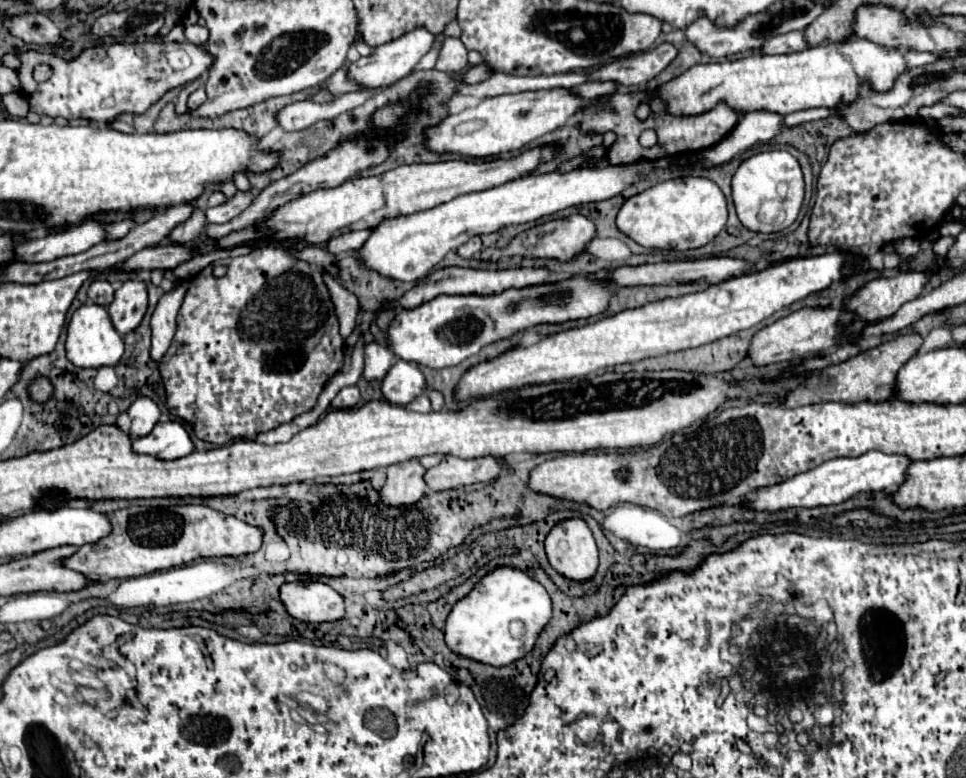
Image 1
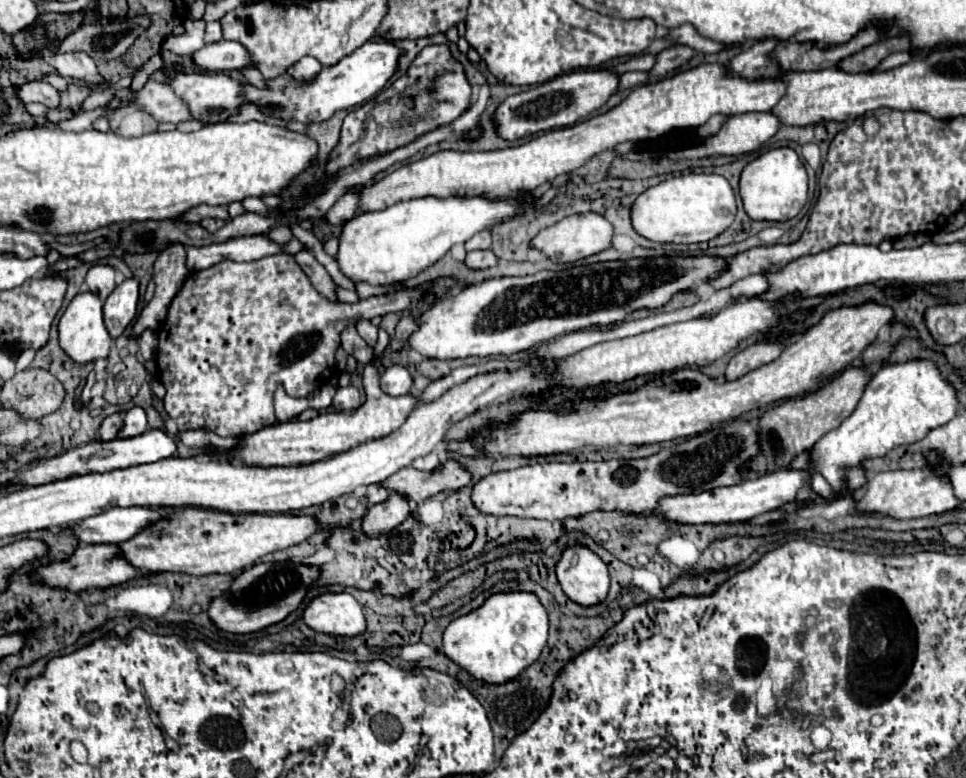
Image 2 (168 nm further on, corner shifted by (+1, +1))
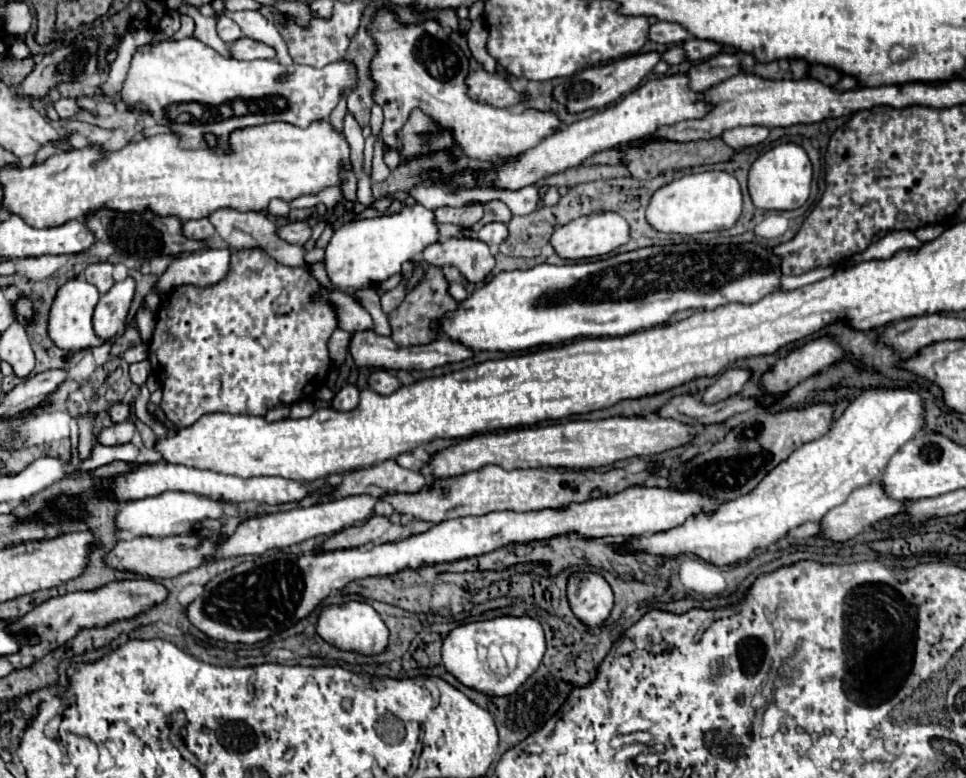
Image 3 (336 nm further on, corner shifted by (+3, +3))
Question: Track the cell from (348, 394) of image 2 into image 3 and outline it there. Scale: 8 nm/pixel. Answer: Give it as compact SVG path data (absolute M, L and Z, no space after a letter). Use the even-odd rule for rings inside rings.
M348 384L344 386L332 400L332 408L334 410L342 410L342 412L348 412L348 410L354 410L358 406L358 388Z

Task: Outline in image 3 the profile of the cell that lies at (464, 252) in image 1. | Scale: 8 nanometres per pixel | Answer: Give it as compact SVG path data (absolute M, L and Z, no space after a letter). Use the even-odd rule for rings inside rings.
M490 222L478 230L478 240L482 240L488 246L502 244L506 236L508 236L508 228L506 224L500 224L500 222Z

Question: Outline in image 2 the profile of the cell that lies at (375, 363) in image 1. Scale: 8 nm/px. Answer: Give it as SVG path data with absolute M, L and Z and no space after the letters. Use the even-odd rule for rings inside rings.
M358 320L358 322L356 322L356 330L358 330L358 334L360 334L370 346L376 344L376 332L378 332L378 328L376 328L370 320Z

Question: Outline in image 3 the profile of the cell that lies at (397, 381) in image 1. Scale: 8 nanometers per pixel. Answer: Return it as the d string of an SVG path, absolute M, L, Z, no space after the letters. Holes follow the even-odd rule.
M374 370L368 384L378 394L392 394L402 386L400 380L396 378L396 374L390 370Z

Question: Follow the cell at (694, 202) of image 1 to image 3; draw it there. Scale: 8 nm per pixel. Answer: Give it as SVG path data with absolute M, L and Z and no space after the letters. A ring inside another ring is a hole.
M710 170L700 174L688 174L670 184L658 188L648 204L648 224L664 234L694 236L702 232L728 230L742 214L742 192L738 180L726 172Z

